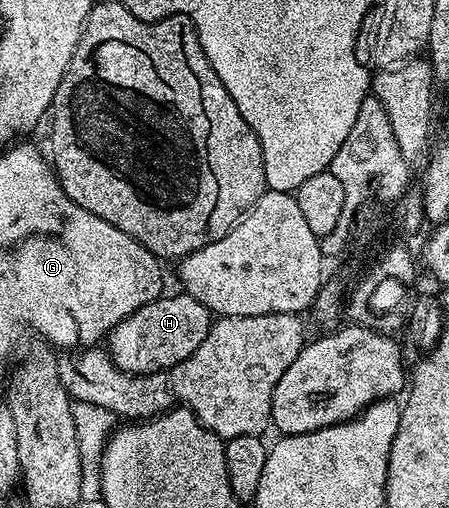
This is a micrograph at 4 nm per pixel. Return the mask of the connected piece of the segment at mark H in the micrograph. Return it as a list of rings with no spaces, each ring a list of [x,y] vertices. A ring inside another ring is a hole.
[[[178,292],[174,298],[158,296],[146,306],[141,306],[134,314],[127,316],[107,335],[109,357],[123,372],[134,376],[160,374],[178,366],[207,336],[211,325],[209,310],[199,304],[190,294]]]

